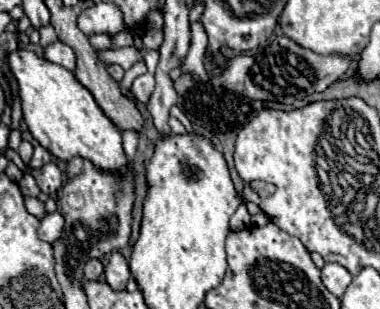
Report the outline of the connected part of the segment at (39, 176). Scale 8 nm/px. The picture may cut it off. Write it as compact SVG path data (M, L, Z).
M54 162L44 164L42 168L28 168L28 174L32 174L36 178L36 184L40 186L40 190L50 196L54 196L58 192L58 188L62 186L62 172Z

